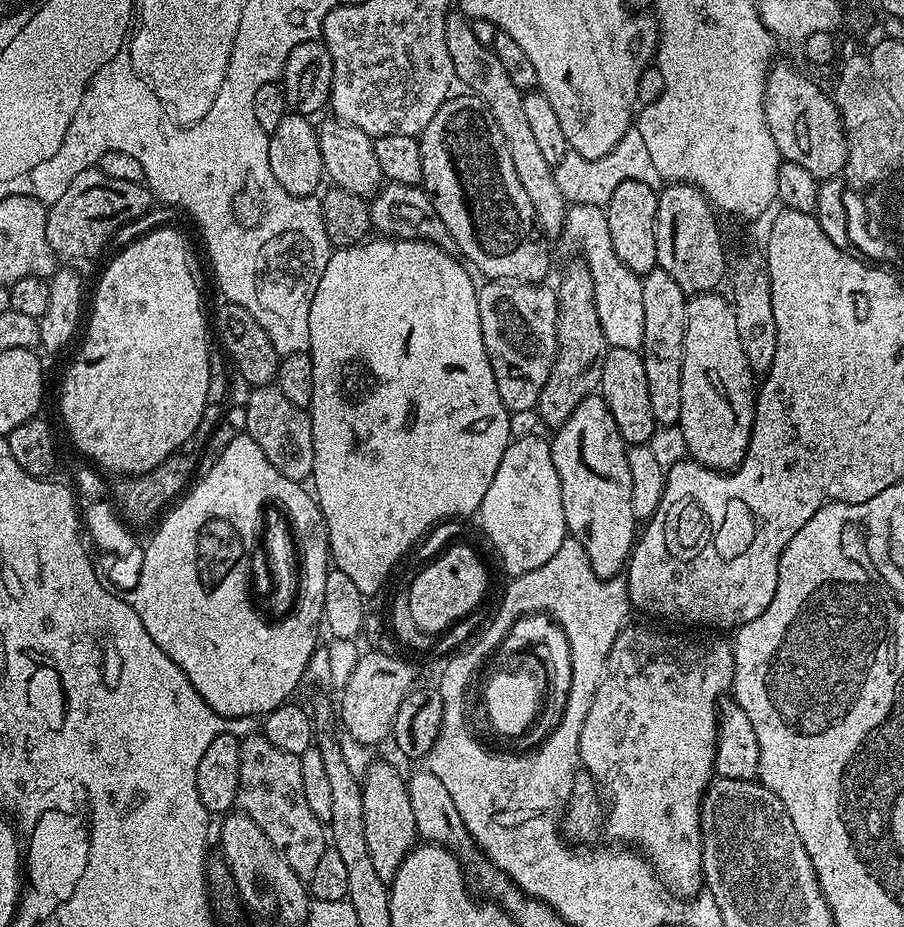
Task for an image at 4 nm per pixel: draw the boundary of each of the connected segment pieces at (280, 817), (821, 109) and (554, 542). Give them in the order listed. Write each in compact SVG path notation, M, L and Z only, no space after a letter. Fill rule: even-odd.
M249 734L240 741L240 781L236 804L239 811L245 812L280 849L281 854L290 862L294 874L308 882L321 860L322 854L330 847L326 835L325 821L314 818L302 790L302 766L300 758L286 754L274 746L262 734Z
M773 63L764 79L764 113L770 138L778 146L781 157L798 162L814 174L817 182L837 179L843 173L848 157L848 143L844 123L836 101L828 96L808 76L803 76L788 64Z
M533 434L515 437L509 443L506 454L502 454L502 462L498 462L494 482L490 482L486 498L482 498L478 519L489 542L496 547L509 577L515 578L530 570L538 570L538 566L546 566L546 562L550 562L550 558L558 554L569 530L562 510L562 486L558 482L558 470L554 470L552 445L547 439L543 440L540 434Z

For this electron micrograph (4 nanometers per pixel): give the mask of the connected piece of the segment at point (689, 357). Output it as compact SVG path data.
M704 292L689 299L686 310L686 338L682 354L682 406L678 431L688 447L687 455L707 468L731 470L744 461L756 413L757 389L752 388L754 373L746 362L742 341L738 338L738 322L727 299L716 292Z

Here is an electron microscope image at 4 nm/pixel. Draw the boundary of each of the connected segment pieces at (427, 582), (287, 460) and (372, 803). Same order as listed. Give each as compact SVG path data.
M464 544L448 548L437 560L432 560L407 585L410 600L411 617L420 630L438 634L443 628L451 626L455 620L463 618L480 604L484 591L488 588L488 572L480 561L480 556Z
M275 386L253 387L248 401L243 405L246 410L247 435L262 446L262 454L270 458L274 470L291 480L307 481L314 470L314 434L312 417L305 409L294 406L286 394Z
M379 762L368 765L368 773L362 778L362 811L366 822L366 846L370 849L374 871L384 884L391 885L402 862L418 844L408 781L403 775L400 777L394 765Z

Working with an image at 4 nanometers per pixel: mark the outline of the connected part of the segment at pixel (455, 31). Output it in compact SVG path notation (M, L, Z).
M449 11L446 18L446 50L450 50L450 58L454 62L454 74L457 81L465 84L471 95L477 96L494 114L494 122L498 122L498 130L502 130L502 138L506 138L506 147L510 150L510 159L514 162L514 171L522 186L526 186L526 195L530 197L530 206L534 206L537 225L549 241L561 239L564 236L564 219L569 210L569 203L564 199L562 190L558 190L554 165L546 162L545 156L533 137L532 128L522 107L524 93L510 77L502 62L498 62L498 54L490 47L482 46L474 34L469 17L459 11Z

